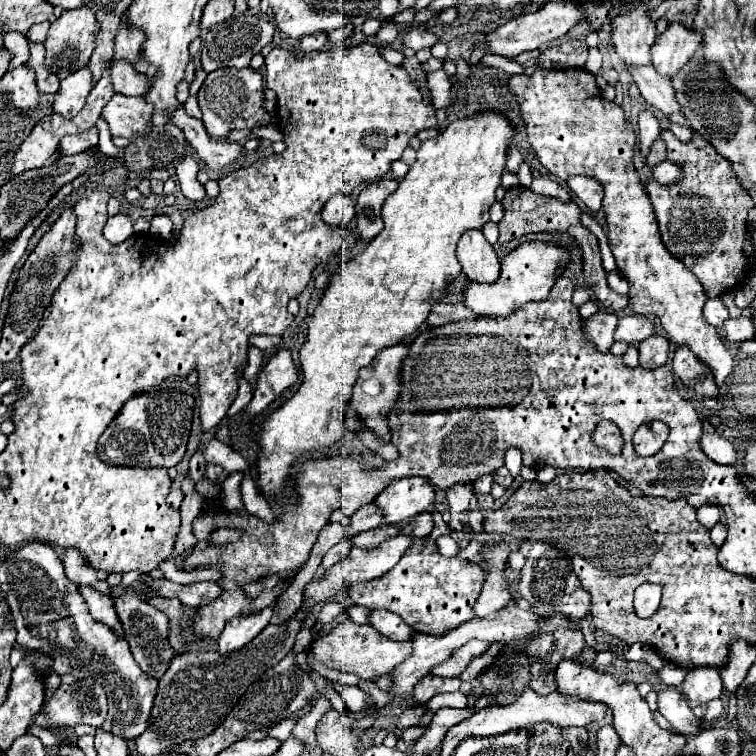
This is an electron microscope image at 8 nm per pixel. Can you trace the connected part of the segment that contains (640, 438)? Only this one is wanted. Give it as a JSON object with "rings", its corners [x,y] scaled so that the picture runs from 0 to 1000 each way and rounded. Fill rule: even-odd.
{"rings":[[[872,556],[851,558],[837,577],[837,593],[845,603],[864,603],[866,598],[874,595],[882,577],[885,577],[885,566],[877,558]]]}

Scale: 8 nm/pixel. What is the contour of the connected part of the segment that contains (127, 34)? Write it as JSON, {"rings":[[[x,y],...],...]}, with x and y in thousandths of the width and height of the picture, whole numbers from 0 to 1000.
{"rings":[[[160,26],[157,45],[152,48],[152,77],[168,77],[179,87],[179,71],[184,71],[184,58],[189,58],[189,45],[173,45],[173,40],[168,40]]]}

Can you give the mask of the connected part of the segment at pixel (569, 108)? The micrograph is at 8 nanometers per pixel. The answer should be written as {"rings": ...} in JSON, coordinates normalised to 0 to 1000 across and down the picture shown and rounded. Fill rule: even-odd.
{"rings":[[[769,90],[750,93],[708,93],[705,98],[684,98],[673,116],[684,124],[689,151],[713,214],[739,238],[755,233],[784,233],[800,246],[798,275],[806,296],[806,325],[816,354],[832,370],[832,410],[840,415],[864,415],[874,423],[882,450],[893,458],[909,458],[933,484],[940,487],[946,508],[959,511],[970,489],[970,471],[959,460],[948,434],[933,426],[927,410],[935,397],[930,378],[919,365],[893,344],[874,320],[864,272],[845,241],[837,220],[843,180],[827,159],[821,140],[795,132],[787,101]]]}

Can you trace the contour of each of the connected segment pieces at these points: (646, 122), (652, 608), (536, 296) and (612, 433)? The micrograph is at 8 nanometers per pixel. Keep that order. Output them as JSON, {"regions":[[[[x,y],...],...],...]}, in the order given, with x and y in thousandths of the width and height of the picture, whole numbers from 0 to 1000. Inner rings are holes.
{"regions":[[[[848,148],[845,151],[845,201],[853,209],[864,193],[864,188],[872,183],[872,164],[869,156],[861,148]]],[[[848,772],[840,780],[840,812],[845,817],[858,817],[869,810],[874,796],[874,775],[872,772]]],[[[694,320],[676,331],[665,347],[663,347],[663,362],[652,376],[634,376],[634,373],[620,373],[610,384],[610,399],[631,418],[673,418],[692,402],[708,397],[721,397],[729,378],[745,360],[745,354],[753,347],[753,336],[737,328],[734,323],[721,323],[721,320]]],[[[798,556],[790,561],[787,571],[784,571],[784,585],[803,595],[806,601],[821,601],[821,593],[824,593],[824,577],[819,571],[819,566],[806,558],[806,556]]]]}

